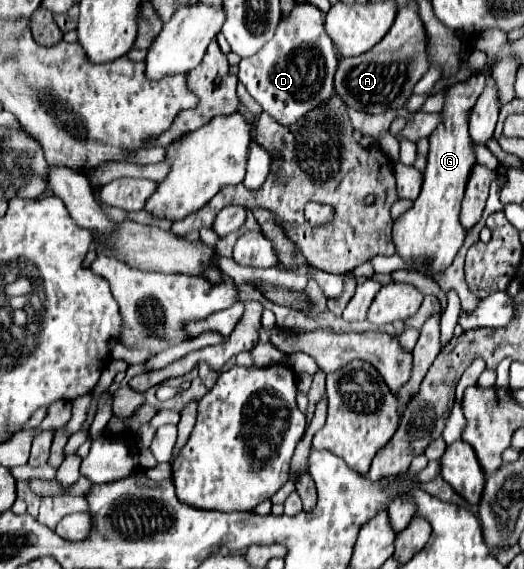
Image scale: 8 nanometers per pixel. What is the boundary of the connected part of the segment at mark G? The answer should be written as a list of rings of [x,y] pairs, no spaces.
[[[485,73],[471,77],[465,83],[457,83],[449,87],[445,93],[443,105],[443,119],[437,129],[429,135],[429,153],[427,153],[427,167],[423,173],[423,189],[413,207],[403,213],[393,225],[393,241],[397,253],[409,261],[413,257],[425,255],[431,257],[431,265],[427,267],[425,275],[433,271],[441,271],[451,265],[453,257],[463,245],[465,229],[459,227],[459,211],[465,193],[467,179],[471,175],[471,167],[477,165],[473,153],[473,139],[469,135],[469,111],[473,109],[475,101],[479,99],[485,85]]]

